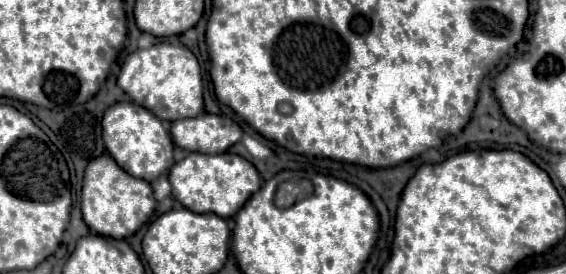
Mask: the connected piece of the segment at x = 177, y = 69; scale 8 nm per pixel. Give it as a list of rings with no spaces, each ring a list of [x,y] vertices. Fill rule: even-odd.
[[[156,43],[150,49],[134,51],[120,67],[118,85],[132,97],[134,103],[150,109],[164,121],[196,117],[204,111],[202,71],[196,55],[184,45]]]

